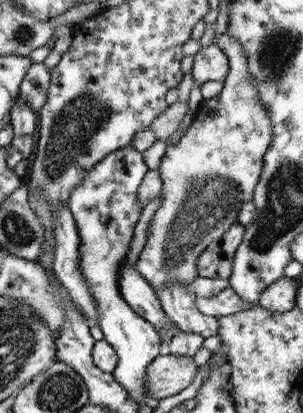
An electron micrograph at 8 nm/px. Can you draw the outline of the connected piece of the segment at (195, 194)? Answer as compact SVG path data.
M227 28L213 42L225 54L229 71L222 82L221 91L215 97L200 101L191 124L185 128L181 138L171 145L166 145L157 168L161 175L159 194L163 200L149 220L144 246L134 264L135 270L153 287L155 294L167 283L185 281L191 284L197 277L196 260L199 253L236 222L241 204L251 201L255 183L259 180L263 168L262 158L272 137L271 122L267 118L267 110L257 98L255 86L251 84L241 44L237 44L235 38L229 36Z

